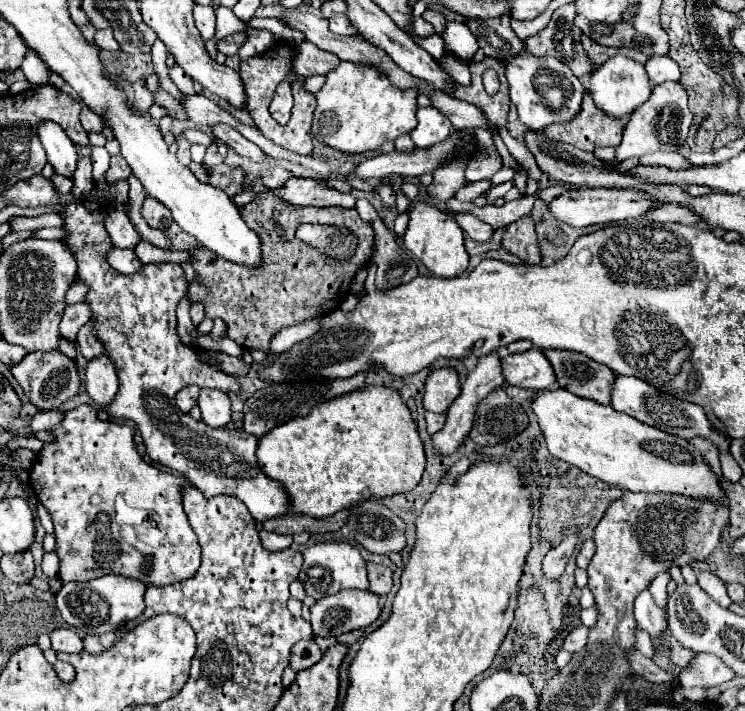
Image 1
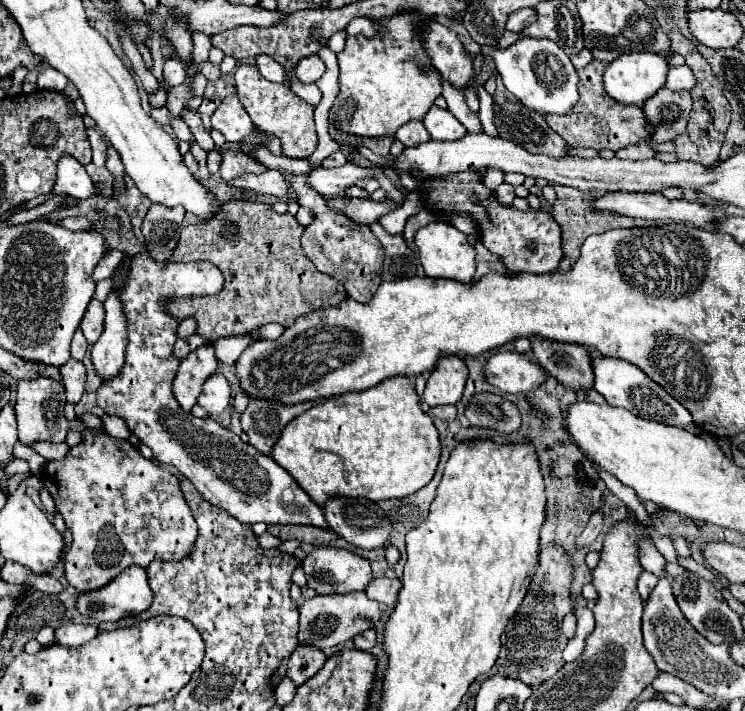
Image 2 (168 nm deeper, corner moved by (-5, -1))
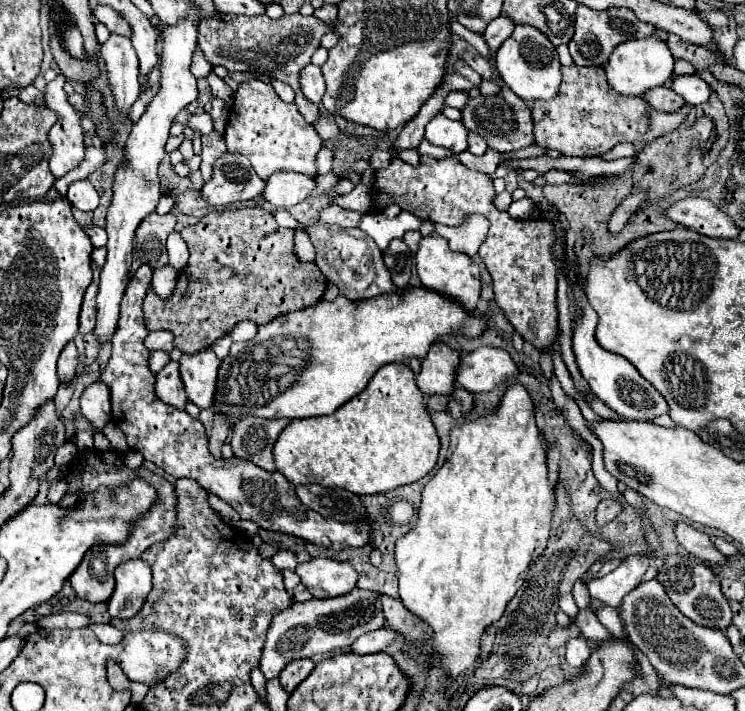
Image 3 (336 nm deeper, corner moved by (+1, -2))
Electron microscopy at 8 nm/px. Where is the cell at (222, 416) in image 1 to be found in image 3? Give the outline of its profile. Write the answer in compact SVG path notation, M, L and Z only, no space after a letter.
M209 348L197 354L185 354L179 362L189 402L199 408L211 408L217 390L217 370L221 366L221 360Z

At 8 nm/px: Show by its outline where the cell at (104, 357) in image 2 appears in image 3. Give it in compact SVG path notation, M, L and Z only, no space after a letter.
M189 14L177 26L165 26L163 30L163 54L161 54L161 90L149 104L147 112L135 122L127 142L125 142L125 164L115 172L113 184L113 202L107 212L107 260L101 268L101 282L97 294L97 324L95 334L99 344L107 344L117 332L119 322L119 304L125 296L125 288L131 276L131 258L133 258L133 236L139 222L151 214L157 206L159 196L159 176L157 166L165 154L165 142L169 138L169 128L179 110L197 100L195 76L189 72L191 54L197 46L197 14Z

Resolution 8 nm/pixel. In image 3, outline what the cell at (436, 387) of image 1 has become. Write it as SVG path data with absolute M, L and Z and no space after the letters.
M435 342L429 354L421 360L421 372L415 378L423 394L451 396L459 366L459 354L445 342Z

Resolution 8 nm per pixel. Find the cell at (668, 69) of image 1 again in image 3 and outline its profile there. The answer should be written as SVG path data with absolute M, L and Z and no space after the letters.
M697 74L675 76L669 82L669 88L685 98L687 104L703 104L709 98L709 84L701 80Z

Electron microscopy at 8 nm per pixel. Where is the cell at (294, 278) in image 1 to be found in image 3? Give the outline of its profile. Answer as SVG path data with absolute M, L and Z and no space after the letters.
M235 208L235 210L215 210L205 214L197 224L183 228L181 238L189 246L189 262L179 272L177 286L171 296L161 298L155 294L153 286L147 288L143 302L145 324L149 330L171 330L175 334L175 346L187 354L211 348L213 342L233 330L241 320L253 320L259 326L265 326L281 314L289 314L307 306L313 306L321 300L327 278L315 264L305 264L295 254L293 230L281 228L273 214L263 208Z

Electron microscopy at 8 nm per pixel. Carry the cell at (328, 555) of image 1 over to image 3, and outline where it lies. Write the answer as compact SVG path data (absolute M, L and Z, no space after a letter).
M311 558L299 564L295 570L301 584L313 594L313 598L335 598L351 592L357 584L357 570L349 562L333 558Z

